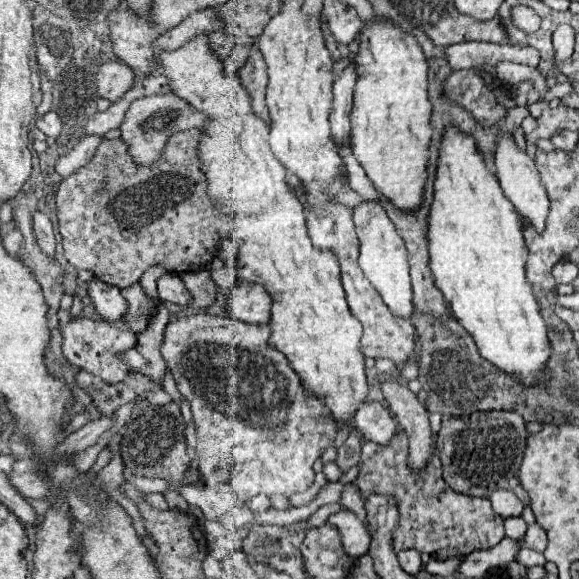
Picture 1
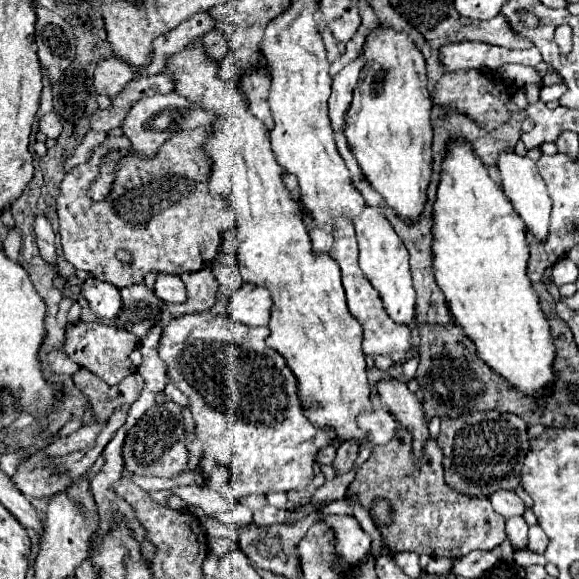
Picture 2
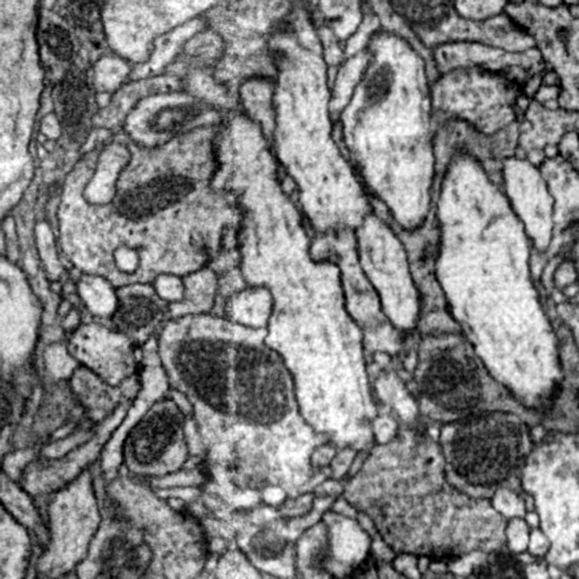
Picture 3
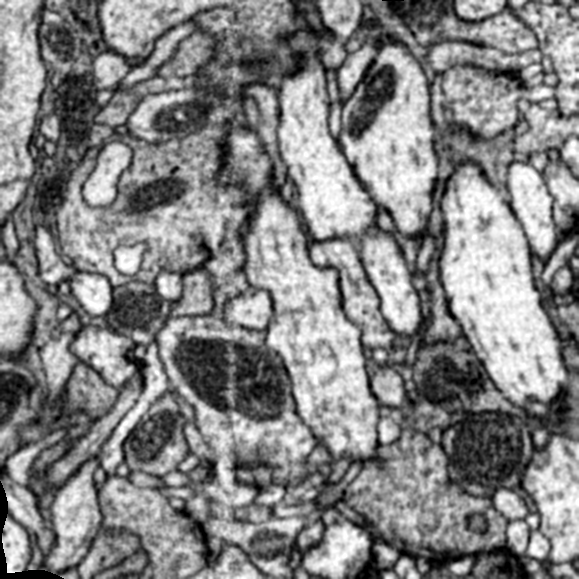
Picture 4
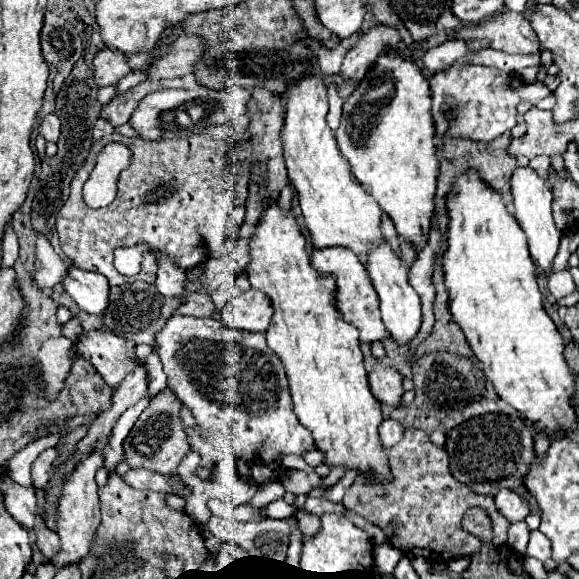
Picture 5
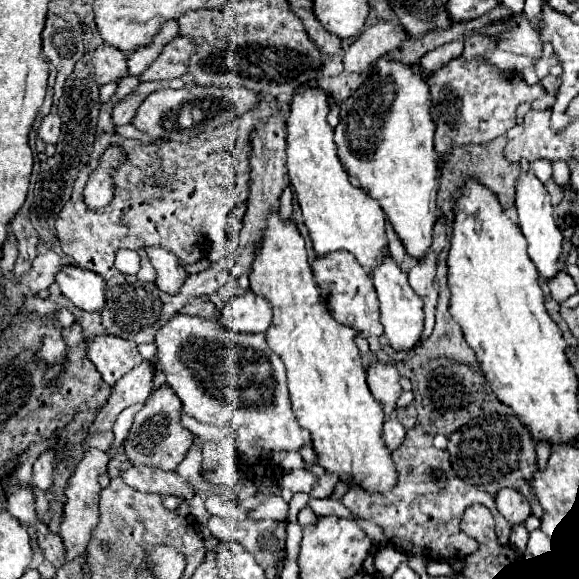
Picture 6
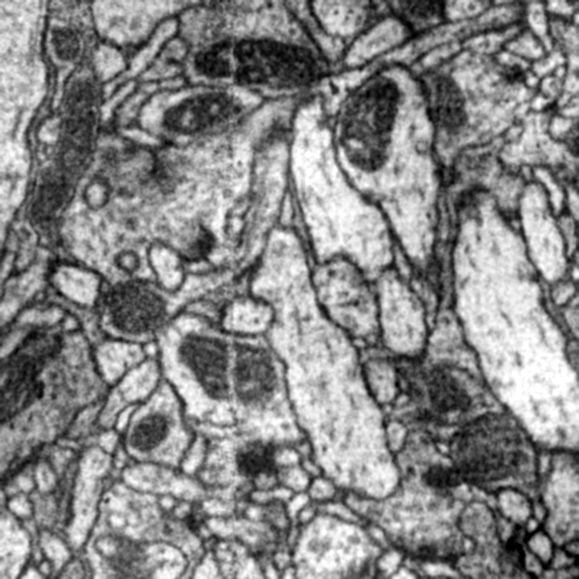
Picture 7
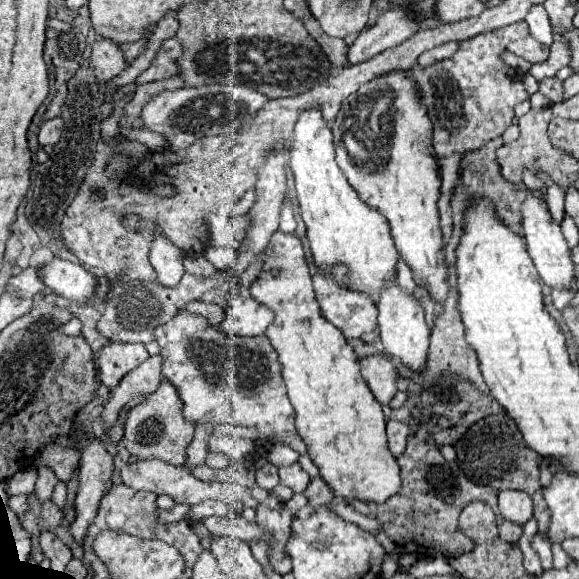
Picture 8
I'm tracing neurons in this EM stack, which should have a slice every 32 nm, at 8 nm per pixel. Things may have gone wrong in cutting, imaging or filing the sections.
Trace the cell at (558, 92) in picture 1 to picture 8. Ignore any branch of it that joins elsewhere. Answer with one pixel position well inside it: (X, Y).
(489, 91)

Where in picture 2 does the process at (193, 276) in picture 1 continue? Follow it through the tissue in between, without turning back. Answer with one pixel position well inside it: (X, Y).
(200, 298)

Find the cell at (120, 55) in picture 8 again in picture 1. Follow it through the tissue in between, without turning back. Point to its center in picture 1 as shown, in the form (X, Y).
(115, 78)

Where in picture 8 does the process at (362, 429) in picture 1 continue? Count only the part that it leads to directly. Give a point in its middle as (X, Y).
(398, 433)

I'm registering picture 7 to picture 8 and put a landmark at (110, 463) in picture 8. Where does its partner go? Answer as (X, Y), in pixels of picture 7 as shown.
(110, 463)

